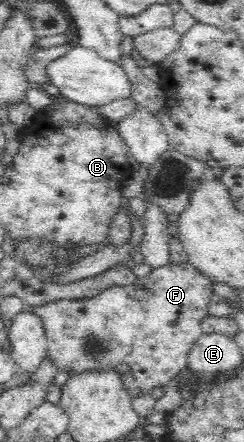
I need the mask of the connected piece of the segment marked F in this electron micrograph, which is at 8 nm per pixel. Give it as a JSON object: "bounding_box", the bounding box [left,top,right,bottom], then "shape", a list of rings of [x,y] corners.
{"bounding_box":[33,261,212,399],"shape":[[[189,261],[181,264],[169,262],[166,265],[153,269],[144,277],[138,277],[132,285],[115,285],[102,290],[97,296],[88,299],[53,300],[53,302],[47,302],[47,304],[42,304],[33,309],[35,314],[41,317],[44,324],[45,336],[48,342],[48,355],[46,358],[53,361],[59,372],[72,372],[75,375],[81,374],[81,372],[101,372],[101,370],[107,372],[107,370],[116,370],[121,375],[126,392],[133,399],[137,396],[149,395],[157,386],[167,386],[167,382],[171,382],[172,378],[175,378],[183,368],[188,366],[189,351],[197,338],[204,333],[201,324],[202,320],[208,316],[207,306],[209,306],[212,294],[211,279],[201,274],[201,271],[197,270]]]}

